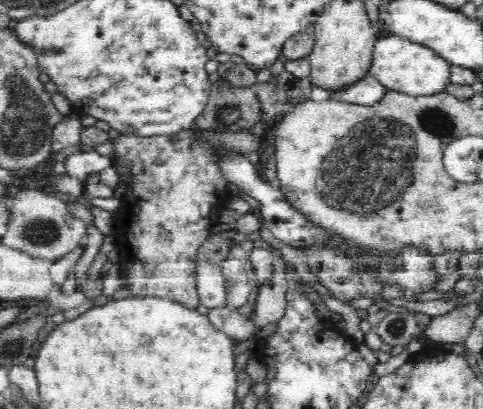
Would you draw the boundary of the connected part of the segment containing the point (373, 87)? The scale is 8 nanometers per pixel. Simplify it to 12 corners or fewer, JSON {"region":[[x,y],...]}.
{"region":[[369,74],[330,99],[373,105],[387,87]]}

